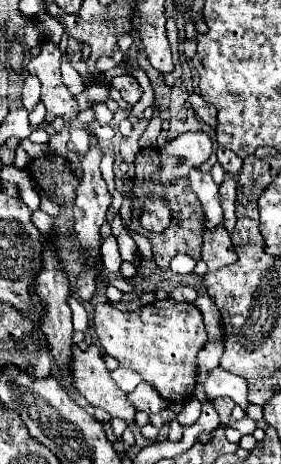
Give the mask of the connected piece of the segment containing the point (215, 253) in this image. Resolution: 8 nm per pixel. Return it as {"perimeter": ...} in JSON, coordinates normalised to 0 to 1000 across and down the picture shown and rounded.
{"perimeter":[[[776,487],[776,496],[726,504],[719,560],[740,569],[740,582],[776,582],[776,578],[833,569],[847,560],[840,543],[826,539],[819,504],[804,500],[797,487]]]}

